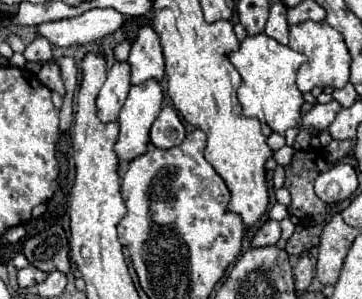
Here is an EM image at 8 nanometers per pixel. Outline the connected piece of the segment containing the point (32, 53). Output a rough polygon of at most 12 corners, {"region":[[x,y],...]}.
{"region":[[35,38],[25,48],[27,62],[49,62],[51,44]]}

